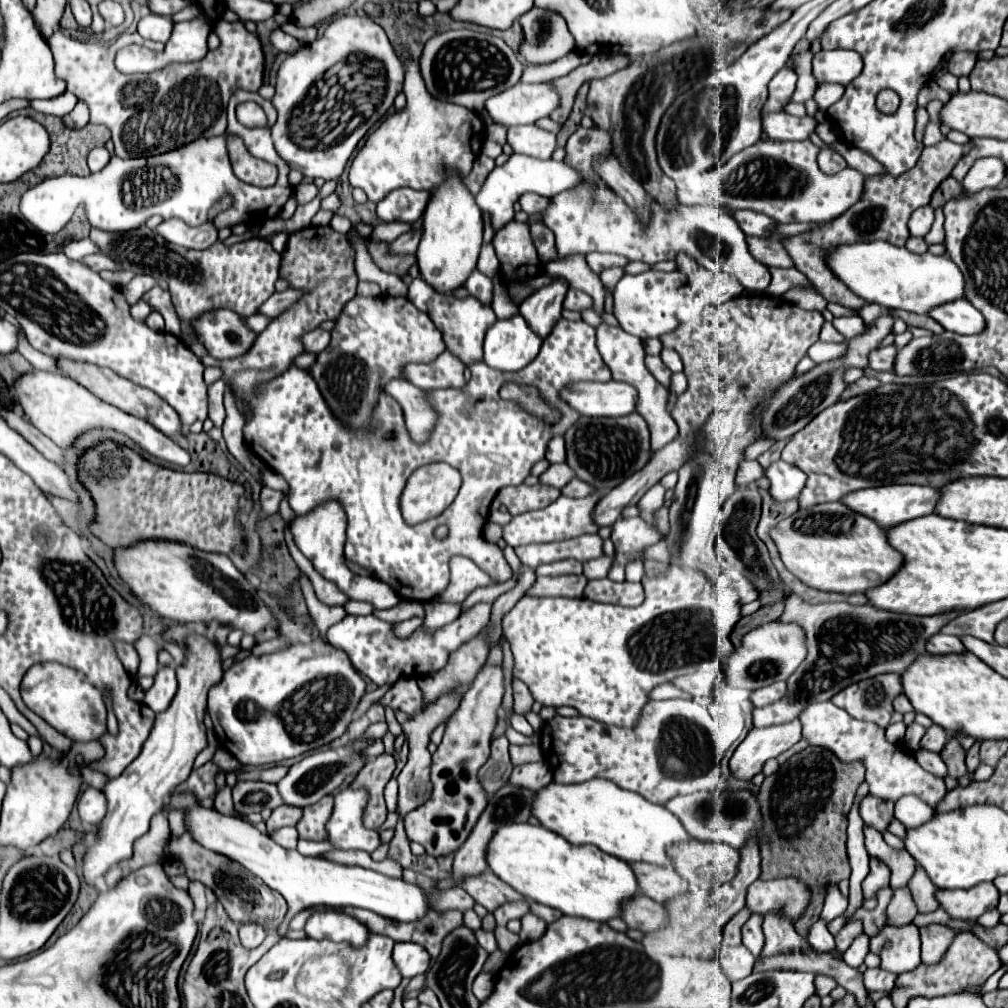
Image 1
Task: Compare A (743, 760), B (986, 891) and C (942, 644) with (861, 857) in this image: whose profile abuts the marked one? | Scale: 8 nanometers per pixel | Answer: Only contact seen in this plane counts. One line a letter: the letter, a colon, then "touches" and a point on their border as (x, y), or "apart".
A: apart
B: apart
C: apart

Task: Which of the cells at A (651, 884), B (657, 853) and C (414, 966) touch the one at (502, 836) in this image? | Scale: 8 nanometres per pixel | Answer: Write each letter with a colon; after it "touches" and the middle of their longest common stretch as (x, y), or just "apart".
A: touches (635, 876)
B: touches (584, 844)
C: apart

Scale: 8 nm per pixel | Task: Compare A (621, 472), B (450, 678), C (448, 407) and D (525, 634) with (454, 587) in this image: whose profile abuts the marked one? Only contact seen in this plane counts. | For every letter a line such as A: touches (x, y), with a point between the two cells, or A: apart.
A: apart
B: apart
C: touches (473, 563)
D: apart

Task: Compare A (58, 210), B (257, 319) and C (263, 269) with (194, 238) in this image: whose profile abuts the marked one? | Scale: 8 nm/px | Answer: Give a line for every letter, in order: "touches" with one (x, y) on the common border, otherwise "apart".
A: touches (185, 221)
B: apart
C: touches (182, 245)

